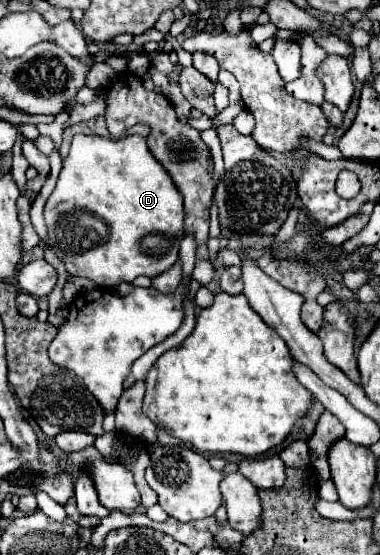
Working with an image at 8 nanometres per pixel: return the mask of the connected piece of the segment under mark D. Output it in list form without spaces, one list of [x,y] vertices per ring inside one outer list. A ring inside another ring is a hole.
[[[76,134],[68,156],[64,158],[56,188],[46,200],[44,220],[48,228],[48,244],[64,262],[66,270],[74,276],[86,276],[100,288],[114,288],[120,282],[132,282],[138,276],[162,274],[178,260],[178,242],[184,234],[184,208],[182,196],[172,186],[170,176],[160,162],[150,154],[146,140],[128,136],[120,140]],[[90,212],[100,218],[108,228],[82,228],[78,216]]]

